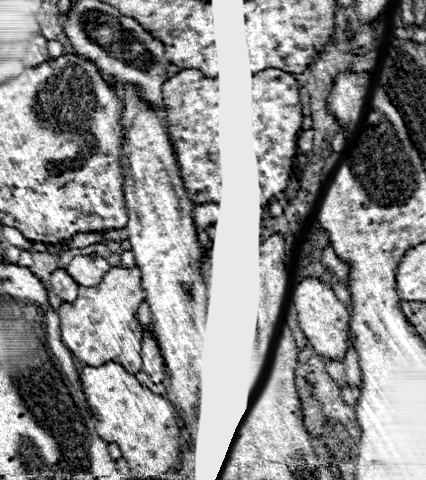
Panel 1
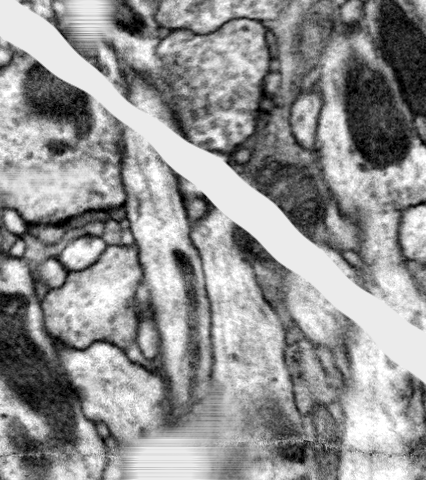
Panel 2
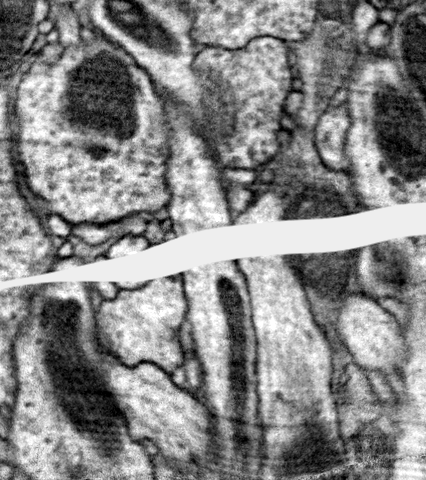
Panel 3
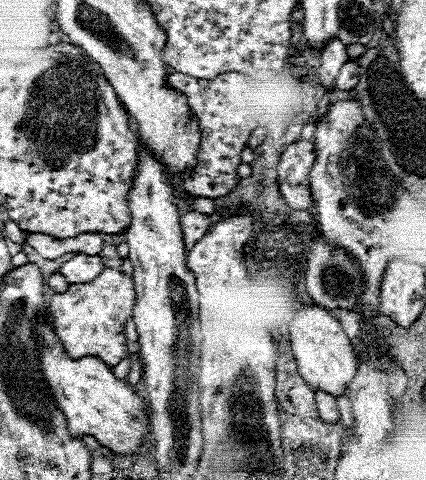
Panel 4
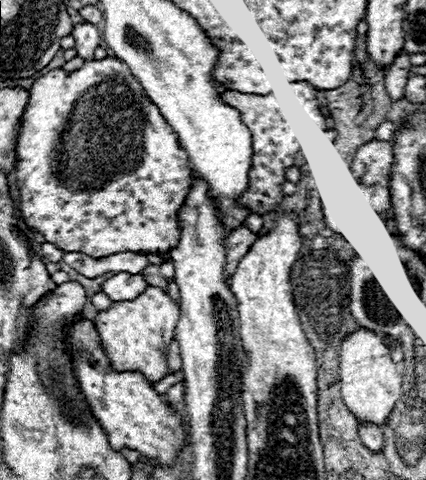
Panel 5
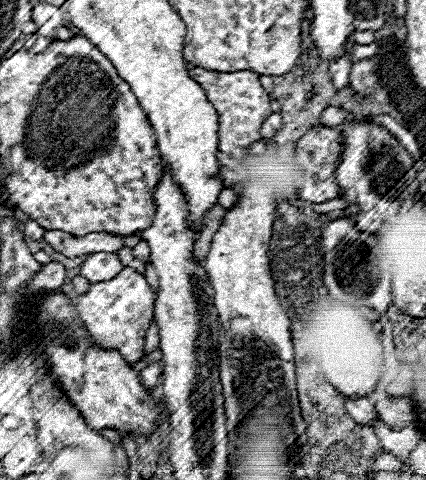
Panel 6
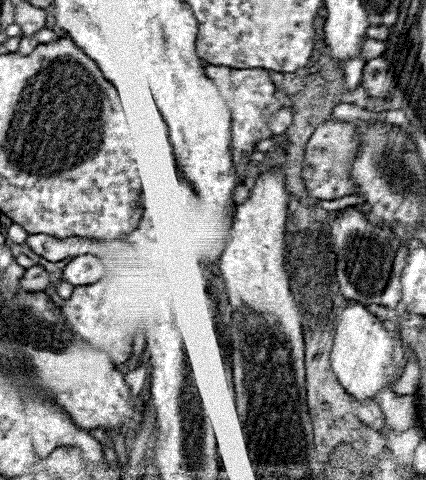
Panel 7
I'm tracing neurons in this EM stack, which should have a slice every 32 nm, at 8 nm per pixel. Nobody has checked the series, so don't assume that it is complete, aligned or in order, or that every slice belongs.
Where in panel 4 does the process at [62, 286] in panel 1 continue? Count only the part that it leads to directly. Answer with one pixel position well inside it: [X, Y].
[57, 282]

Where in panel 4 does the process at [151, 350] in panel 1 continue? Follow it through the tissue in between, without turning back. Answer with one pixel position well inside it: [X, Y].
[137, 373]

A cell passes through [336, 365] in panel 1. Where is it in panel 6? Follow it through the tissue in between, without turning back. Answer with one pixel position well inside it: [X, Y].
[360, 409]

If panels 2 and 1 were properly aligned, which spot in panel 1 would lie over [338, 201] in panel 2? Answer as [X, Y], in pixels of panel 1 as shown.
[336, 239]

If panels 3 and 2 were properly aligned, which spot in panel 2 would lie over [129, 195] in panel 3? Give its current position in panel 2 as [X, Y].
[87, 192]

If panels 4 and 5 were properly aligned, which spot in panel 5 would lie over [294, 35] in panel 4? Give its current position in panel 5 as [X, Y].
[360, 45]

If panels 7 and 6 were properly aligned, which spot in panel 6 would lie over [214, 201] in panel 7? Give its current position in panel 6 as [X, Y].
[201, 204]

